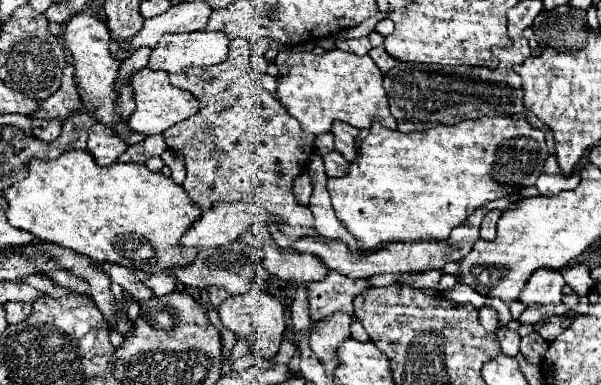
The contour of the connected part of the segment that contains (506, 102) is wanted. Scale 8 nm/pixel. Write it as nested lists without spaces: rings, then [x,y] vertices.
[[[397,63],[385,73],[385,91],[389,97],[391,115],[397,119],[401,133],[425,131],[435,125],[455,125],[461,119],[523,115],[521,77],[511,67],[477,67],[477,79],[457,73],[445,73],[439,65],[427,63]]]

